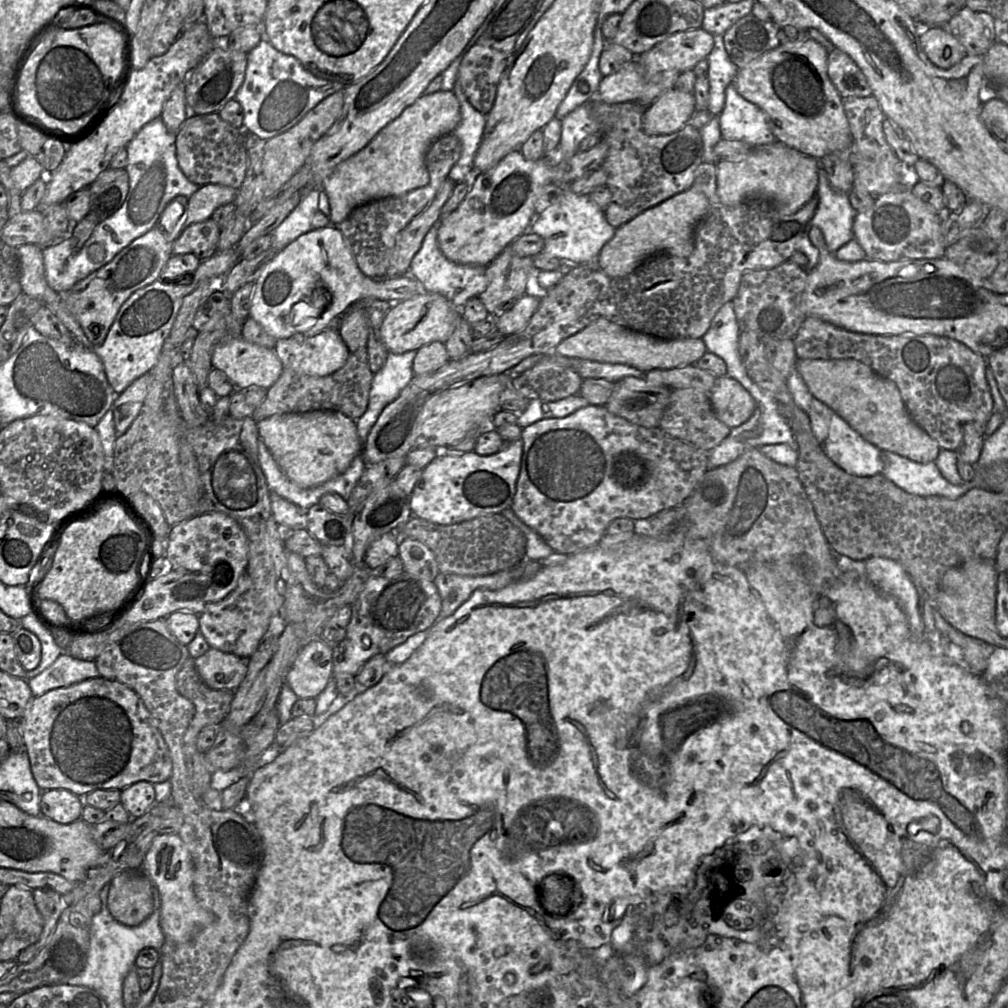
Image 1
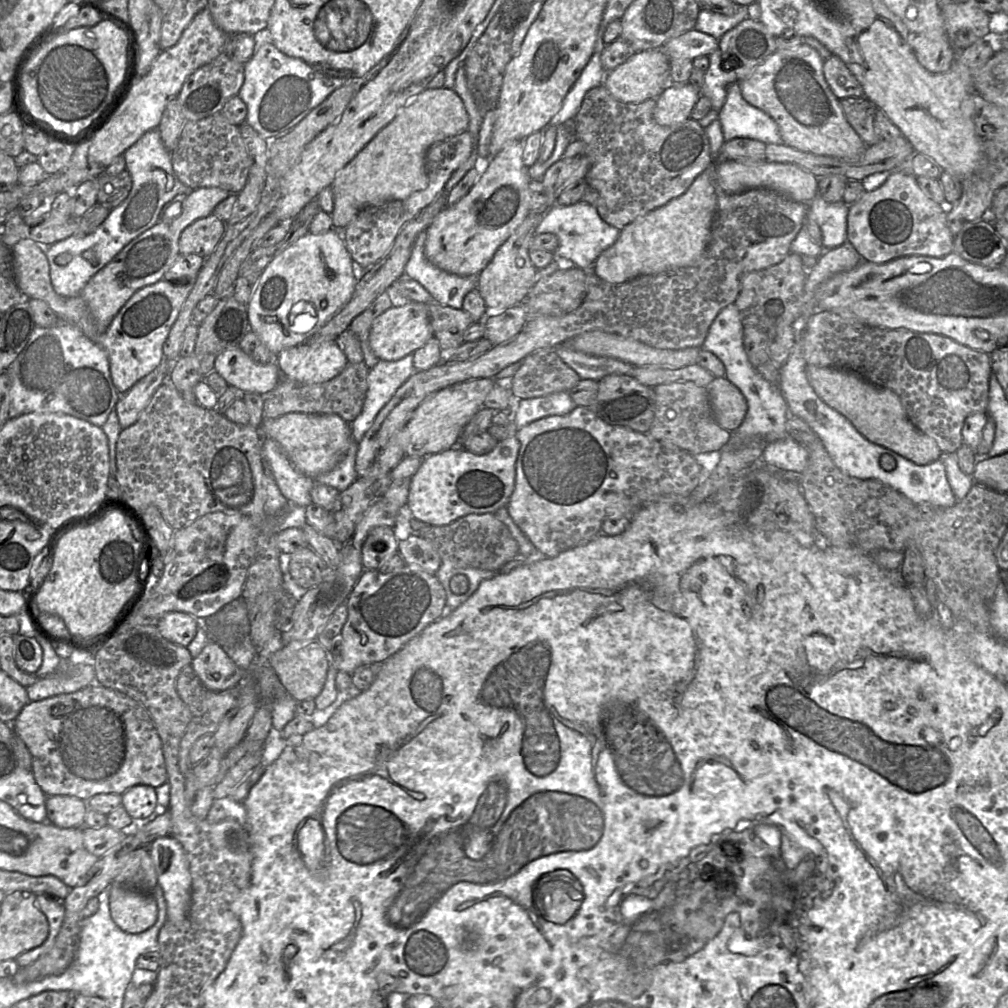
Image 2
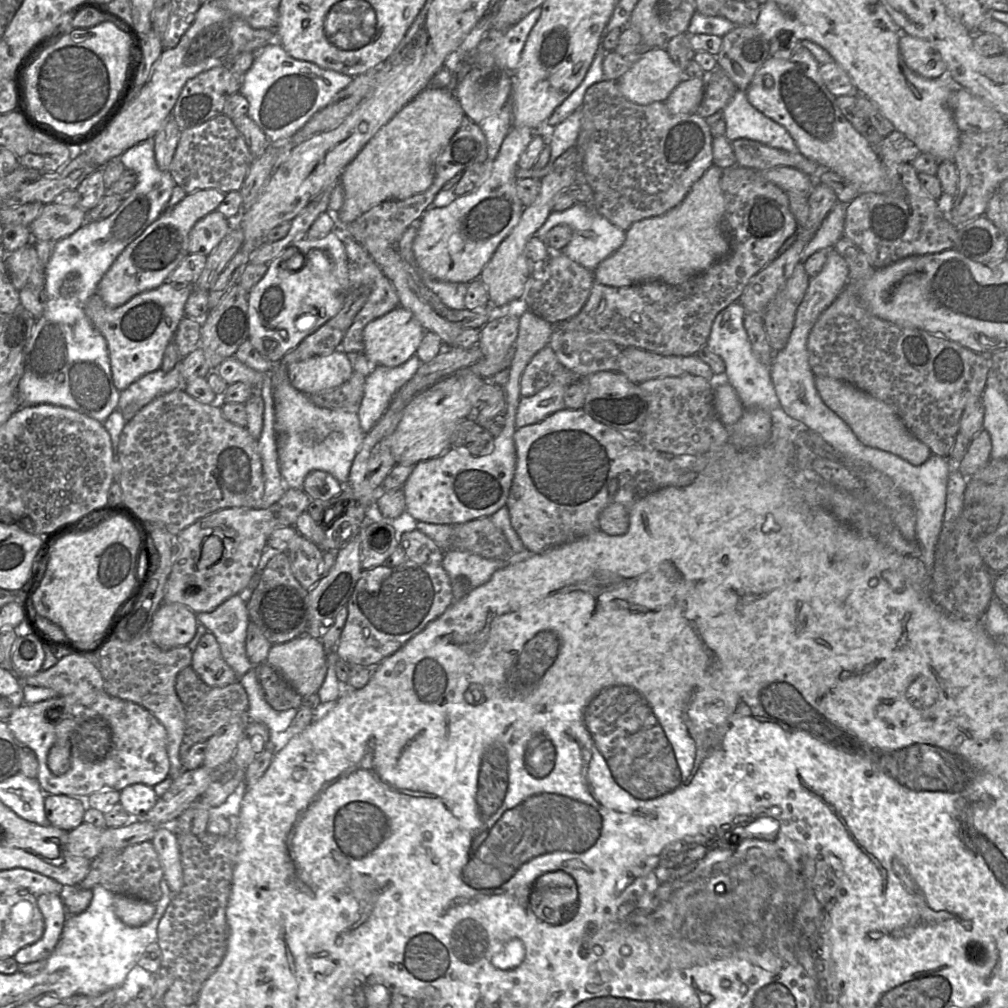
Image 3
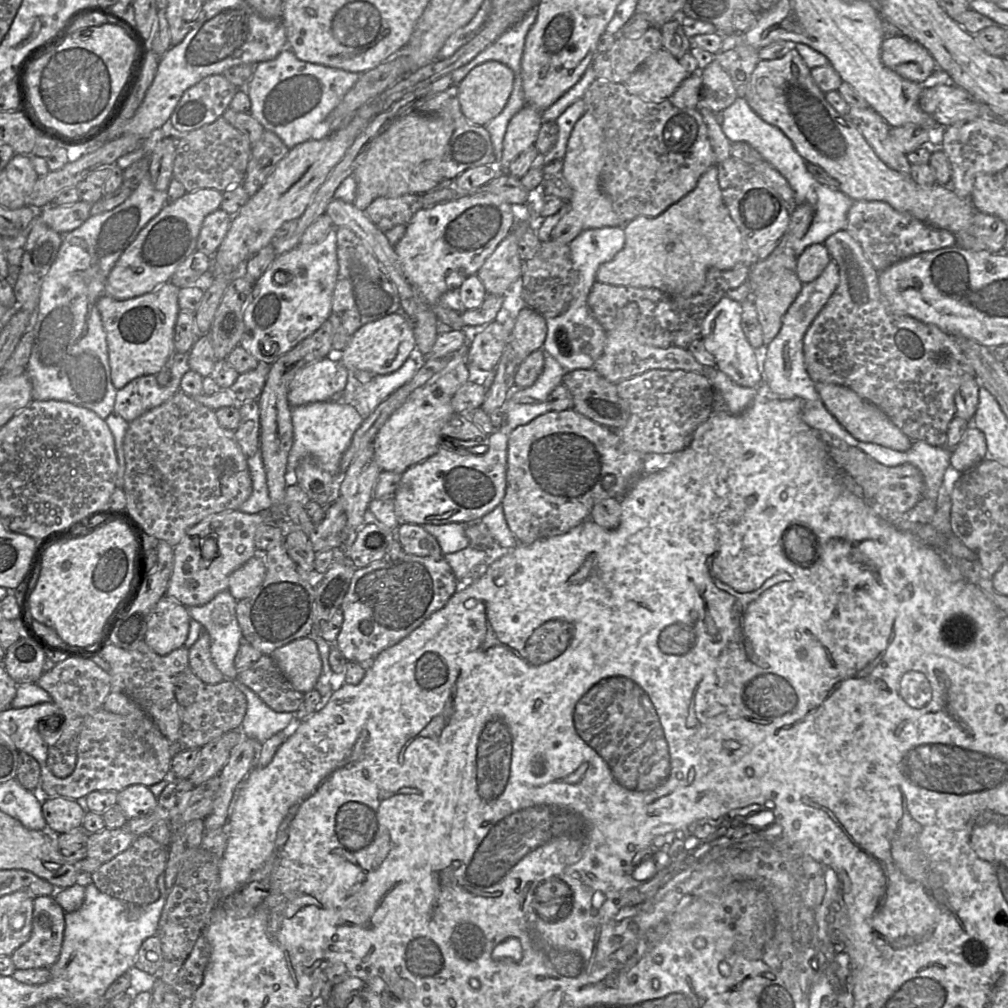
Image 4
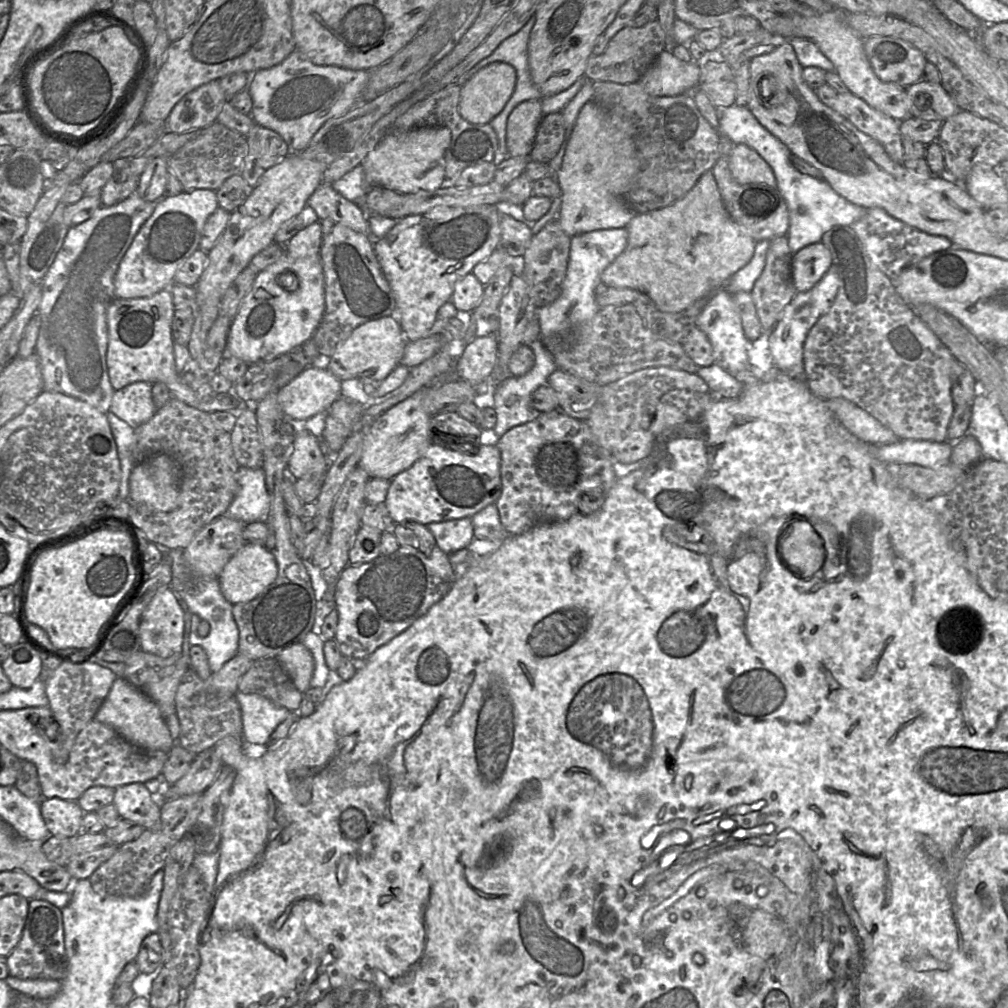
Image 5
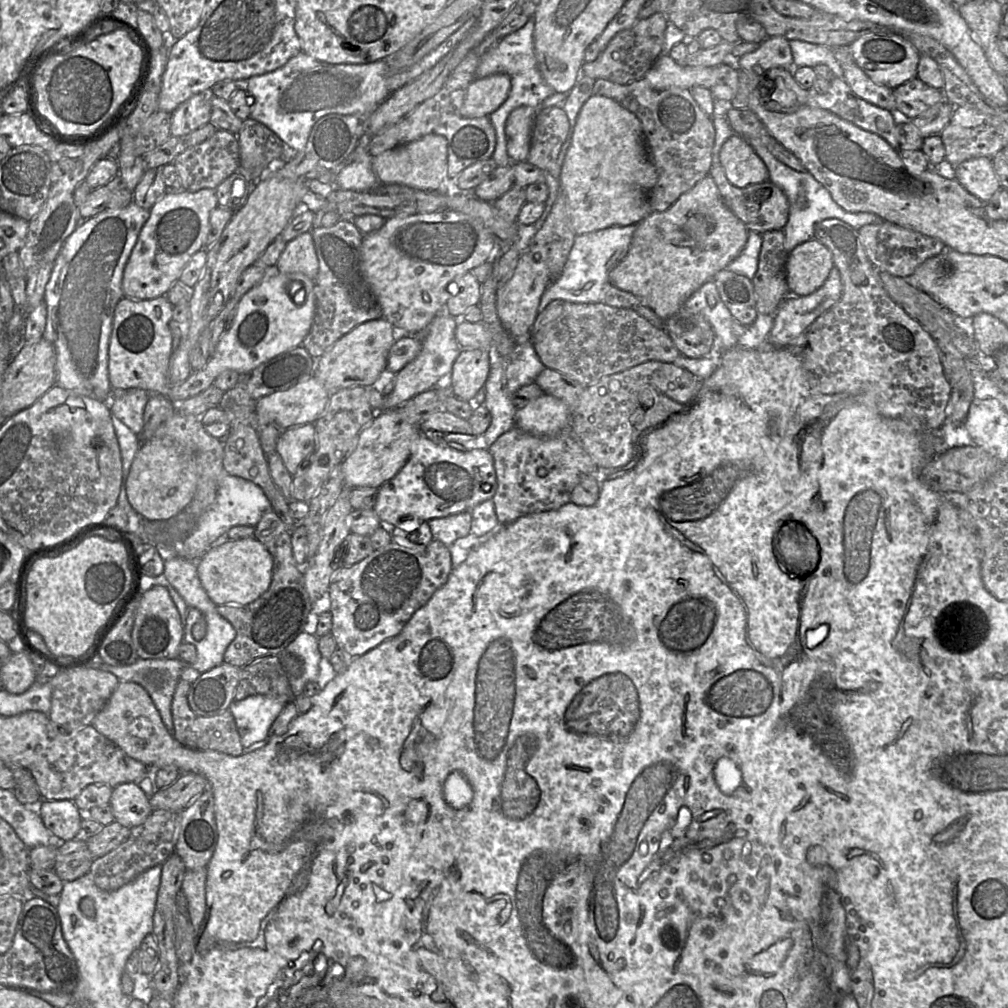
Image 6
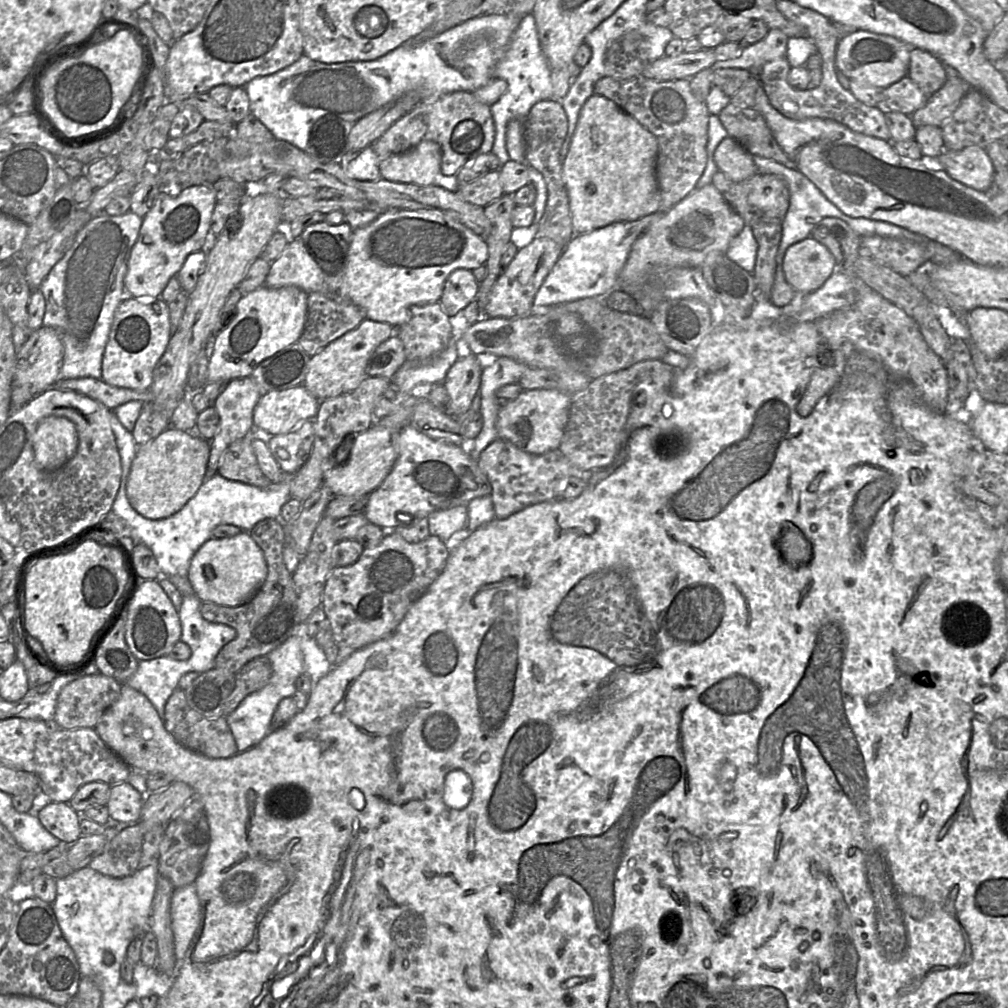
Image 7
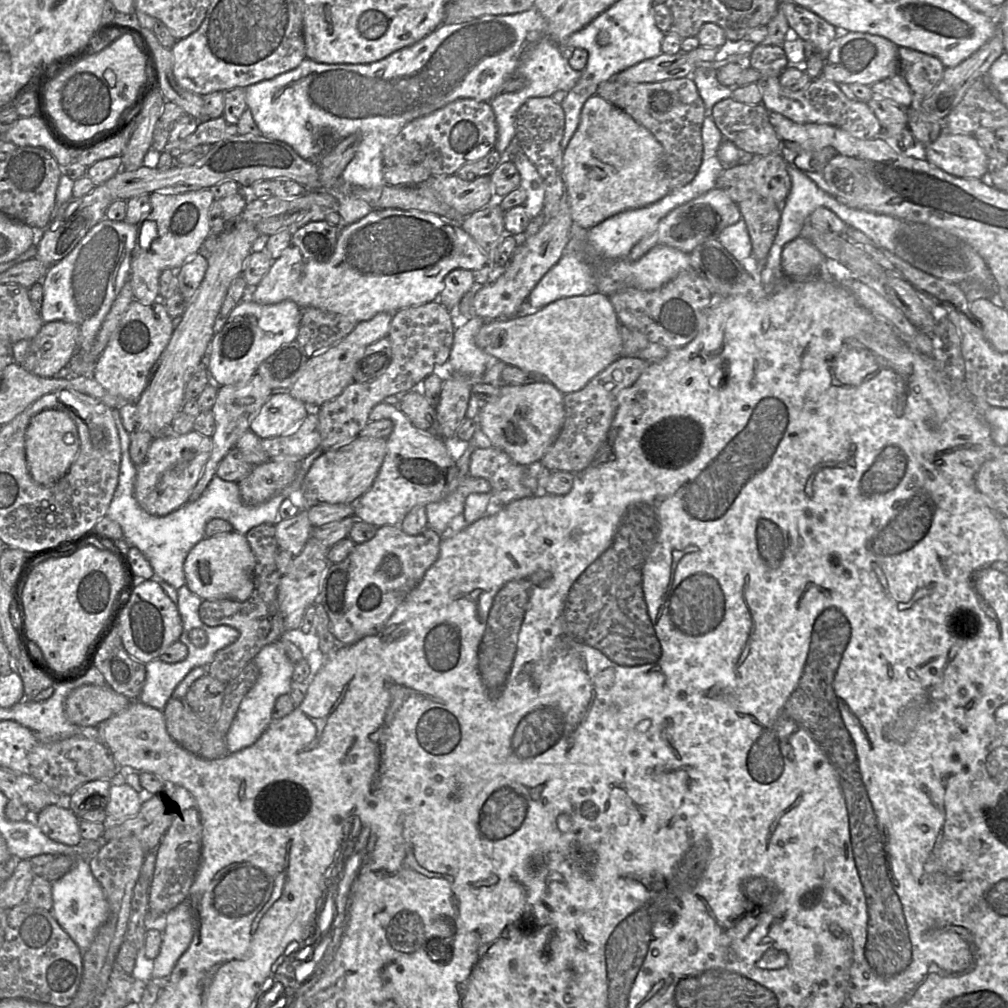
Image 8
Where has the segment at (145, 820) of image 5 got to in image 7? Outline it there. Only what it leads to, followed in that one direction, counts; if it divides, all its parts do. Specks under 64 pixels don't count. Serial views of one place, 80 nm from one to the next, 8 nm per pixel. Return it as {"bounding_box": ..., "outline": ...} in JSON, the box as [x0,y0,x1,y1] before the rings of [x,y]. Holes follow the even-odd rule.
{"bounding_box":[106,781,145,826],"outline":[[[127,781],[111,785],[109,801],[106,804],[111,824],[123,826],[138,822],[145,796]]]}

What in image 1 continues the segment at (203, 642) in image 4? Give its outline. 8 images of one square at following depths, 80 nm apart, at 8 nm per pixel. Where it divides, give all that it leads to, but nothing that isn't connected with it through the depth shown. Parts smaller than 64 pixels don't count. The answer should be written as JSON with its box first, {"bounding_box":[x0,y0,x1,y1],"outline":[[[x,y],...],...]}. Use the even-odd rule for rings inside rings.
{"bounding_box":[195,647,247,691],"outline":[[[210,647],[203,655],[195,658],[195,668],[207,687],[235,691],[245,678],[247,662],[241,657]]]}

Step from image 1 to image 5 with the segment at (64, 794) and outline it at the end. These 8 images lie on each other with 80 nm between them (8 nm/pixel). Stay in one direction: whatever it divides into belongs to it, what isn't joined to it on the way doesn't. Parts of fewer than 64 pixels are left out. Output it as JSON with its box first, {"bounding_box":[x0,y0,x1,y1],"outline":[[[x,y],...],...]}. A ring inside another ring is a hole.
{"bounding_box":[40,797,85,838],"outline":[[[58,797],[41,799],[40,809],[50,835],[72,838],[82,832],[85,812],[77,801]]]}

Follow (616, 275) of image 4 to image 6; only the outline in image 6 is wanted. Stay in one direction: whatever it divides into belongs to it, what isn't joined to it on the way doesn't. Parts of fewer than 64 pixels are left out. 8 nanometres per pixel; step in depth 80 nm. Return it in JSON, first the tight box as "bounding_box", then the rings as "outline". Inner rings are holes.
{"bounding_box":[609,174,748,320],"outline":[[[708,174],[667,210],[652,212],[637,224],[626,256],[609,274],[610,284],[632,293],[665,320],[682,308],[703,284],[712,281],[719,271],[727,268],[741,254],[748,233],[745,224],[724,203],[718,187]]]}

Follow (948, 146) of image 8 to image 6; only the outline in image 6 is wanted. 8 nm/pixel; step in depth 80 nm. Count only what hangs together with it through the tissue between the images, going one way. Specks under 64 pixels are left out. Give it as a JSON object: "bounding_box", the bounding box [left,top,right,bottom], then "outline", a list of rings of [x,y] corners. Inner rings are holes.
{"bounding_box":[955,157,1001,202],"outline":[[[978,157],[966,160],[955,167],[957,181],[971,194],[988,202],[1001,188],[992,159]]]}

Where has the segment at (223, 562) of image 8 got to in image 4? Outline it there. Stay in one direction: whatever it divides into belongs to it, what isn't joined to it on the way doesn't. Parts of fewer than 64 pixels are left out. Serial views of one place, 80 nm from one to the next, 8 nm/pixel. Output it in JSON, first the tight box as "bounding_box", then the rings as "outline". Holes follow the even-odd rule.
{"bounding_box":[228,555,265,601],"outline":[[[254,555],[230,575],[228,591],[237,601],[244,599],[263,582],[265,575],[263,555]]]}

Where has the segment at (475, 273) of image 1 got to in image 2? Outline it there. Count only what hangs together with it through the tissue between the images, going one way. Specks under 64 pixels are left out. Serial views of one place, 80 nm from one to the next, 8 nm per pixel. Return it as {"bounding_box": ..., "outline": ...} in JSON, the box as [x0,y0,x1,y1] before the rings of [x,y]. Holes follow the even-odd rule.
{"bounding_box":[405,230,477,309],"outline":[[[426,230],[415,240],[405,274],[420,283],[442,306],[461,309],[467,293],[477,288],[477,276],[448,273],[429,262],[424,254]]]}

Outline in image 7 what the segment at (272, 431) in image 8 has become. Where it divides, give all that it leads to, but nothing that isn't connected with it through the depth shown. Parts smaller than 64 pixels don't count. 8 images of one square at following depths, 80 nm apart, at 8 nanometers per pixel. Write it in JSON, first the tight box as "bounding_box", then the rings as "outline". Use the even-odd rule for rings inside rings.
{"bounding_box":[254,385,320,436],"outline":[[[303,385],[262,395],[254,410],[254,429],[271,436],[286,434],[295,425],[317,417],[320,401]]]}

